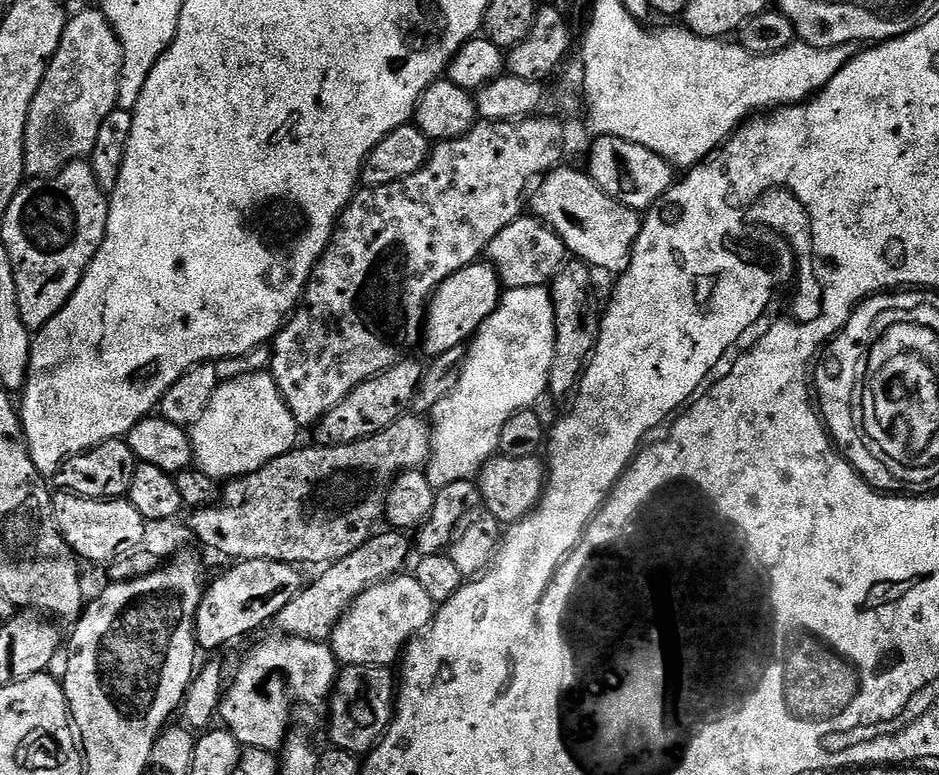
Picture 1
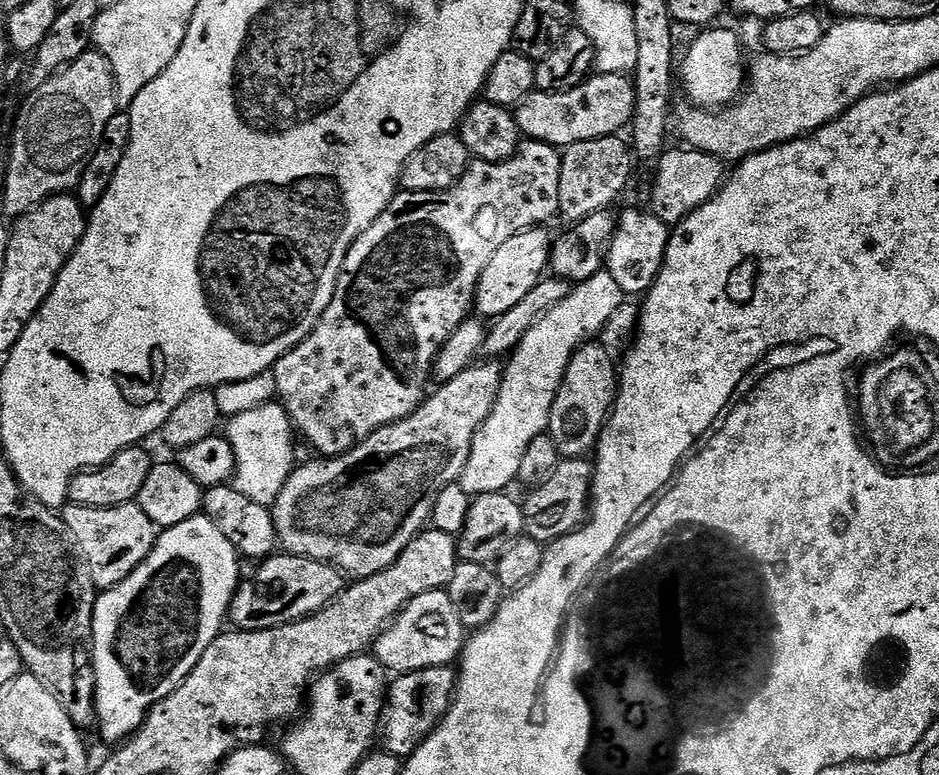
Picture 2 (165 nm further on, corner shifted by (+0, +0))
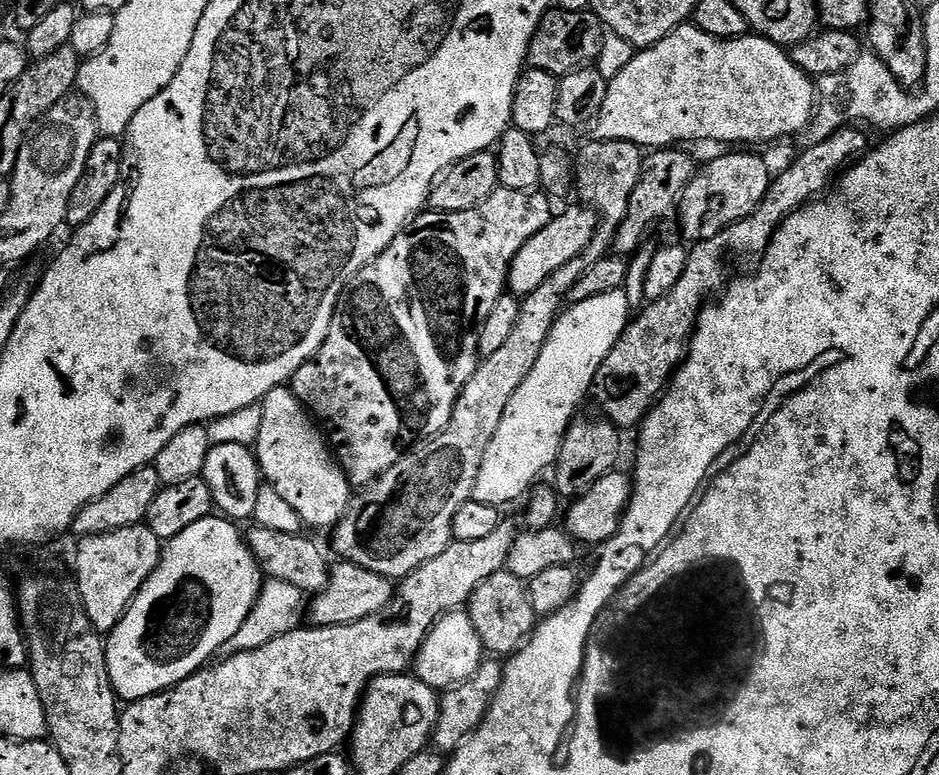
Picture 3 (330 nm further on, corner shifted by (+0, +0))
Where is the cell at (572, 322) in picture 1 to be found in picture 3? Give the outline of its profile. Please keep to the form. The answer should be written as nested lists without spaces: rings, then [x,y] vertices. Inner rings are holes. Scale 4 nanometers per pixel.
[[[581,415],[572,421],[572,425],[566,430],[564,441],[560,447],[560,453],[554,465],[556,472],[556,484],[554,488],[565,501],[571,502],[586,494],[594,482],[598,482],[607,472],[613,471],[620,460],[620,436],[621,429],[617,428],[609,420],[592,416]]]

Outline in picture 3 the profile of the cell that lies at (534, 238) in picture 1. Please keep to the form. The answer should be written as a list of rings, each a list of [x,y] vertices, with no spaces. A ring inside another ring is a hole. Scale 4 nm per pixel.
[[[669,146],[667,148],[657,148],[649,151],[644,156],[644,165],[640,171],[638,178],[638,186],[634,186],[634,194],[630,194],[630,206],[626,206],[626,218],[622,218],[622,226],[616,235],[616,243],[614,252],[617,256],[625,258],[631,257],[633,253],[638,251],[641,244],[652,236],[652,227],[660,224],[663,220],[668,220],[677,215],[680,207],[680,199],[684,197],[686,186],[690,186],[690,182],[696,177],[698,164],[692,161],[692,156],[688,152],[683,152],[683,147]]]

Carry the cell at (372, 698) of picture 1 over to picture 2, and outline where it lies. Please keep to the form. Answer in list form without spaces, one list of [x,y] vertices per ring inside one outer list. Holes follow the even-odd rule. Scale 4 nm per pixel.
[[[447,667],[427,668],[421,672],[400,674],[386,692],[386,715],[382,720],[382,748],[389,756],[407,758],[428,736],[435,733],[454,699],[454,676]]]

